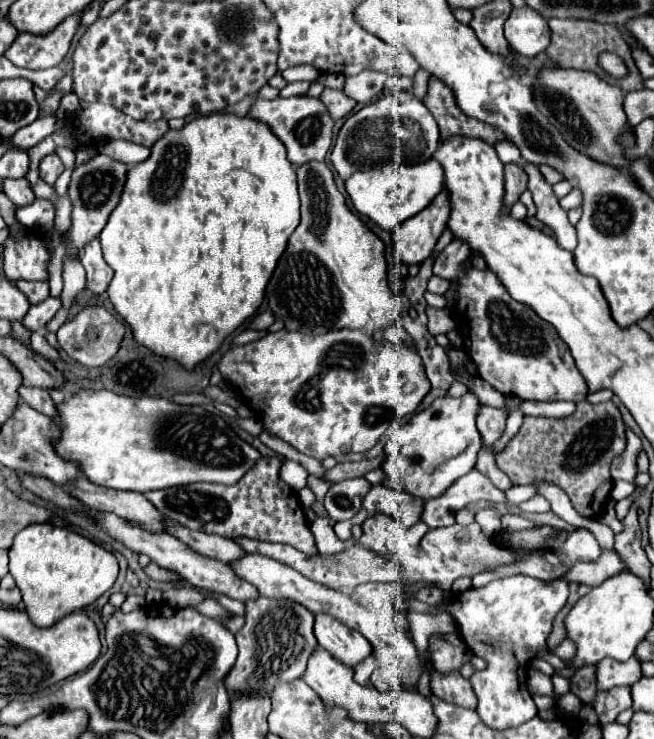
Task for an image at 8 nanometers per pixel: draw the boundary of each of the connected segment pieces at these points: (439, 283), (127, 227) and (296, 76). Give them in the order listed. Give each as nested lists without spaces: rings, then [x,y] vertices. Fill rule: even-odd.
[[[432,276],[430,282],[428,282],[428,290],[430,290],[432,294],[442,294],[442,296],[444,296],[444,294],[450,290],[450,282],[446,282],[446,280],[438,278],[438,276]]]
[[[208,114],[200,116],[192,122],[188,122],[182,130],[168,130],[164,134],[164,140],[158,140],[152,146],[152,154],[148,160],[136,164],[128,172],[128,180],[120,198],[120,204],[110,214],[108,224],[100,232],[100,244],[104,252],[104,260],[114,270],[114,278],[108,286],[108,298],[118,312],[118,316],[132,328],[134,340],[148,348],[152,354],[168,358],[176,364],[180,364],[186,370],[194,370],[198,364],[202,364],[206,358],[210,358],[222,342],[248,318],[256,314],[264,300],[264,290],[268,286],[268,280],[272,278],[272,272],[286,250],[290,234],[296,230],[300,222],[300,200],[298,200],[298,188],[296,188],[296,172],[286,158],[286,148],[272,136],[270,128],[266,124],[254,124],[254,120],[238,118],[234,114]],[[170,188],[176,192],[174,198],[170,198]]]
[[[299,64],[284,70],[281,74],[287,83],[292,83],[303,80],[312,82],[320,73],[308,64]]]

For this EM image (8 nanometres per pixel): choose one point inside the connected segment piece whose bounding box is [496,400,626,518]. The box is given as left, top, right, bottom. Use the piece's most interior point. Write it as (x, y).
(575, 452)

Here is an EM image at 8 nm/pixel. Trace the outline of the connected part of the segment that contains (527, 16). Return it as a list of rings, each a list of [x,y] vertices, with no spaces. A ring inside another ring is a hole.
[[[528,6],[512,8],[504,24],[504,34],[512,50],[522,56],[536,56],[550,44],[548,20]]]

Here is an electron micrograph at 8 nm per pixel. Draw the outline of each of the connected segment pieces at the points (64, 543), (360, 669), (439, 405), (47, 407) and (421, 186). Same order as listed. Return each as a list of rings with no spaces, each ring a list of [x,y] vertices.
[[[30,524],[20,530],[10,548],[10,574],[22,592],[30,620],[48,628],[64,616],[96,602],[112,588],[118,576],[118,560],[88,538],[52,524]]]
[[[370,654],[368,658],[364,658],[362,662],[358,662],[358,664],[354,666],[354,680],[356,680],[358,684],[366,684],[366,686],[368,686],[368,678],[370,678],[372,670],[374,670],[374,656]]]
[[[466,392],[462,398],[436,398],[430,408],[412,416],[412,420],[398,428],[384,446],[382,470],[386,474],[382,486],[402,486],[410,496],[426,502],[442,496],[460,476],[468,474],[480,452],[480,432],[476,428],[478,398]]]
[[[20,386],[18,388],[18,394],[20,398],[30,404],[34,410],[46,414],[46,416],[54,416],[56,410],[54,410],[54,404],[52,404],[52,398],[50,394],[44,390],[44,388],[30,388],[30,386]]]
[[[426,160],[416,166],[406,164],[390,164],[382,168],[370,168],[366,172],[356,172],[352,178],[346,180],[346,192],[354,204],[354,208],[376,222],[382,230],[392,232],[398,224],[404,220],[416,216],[420,210],[424,210],[444,188],[444,168],[438,160]]]

